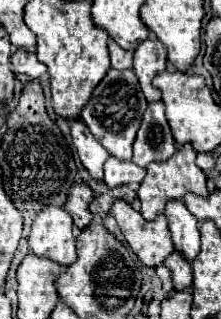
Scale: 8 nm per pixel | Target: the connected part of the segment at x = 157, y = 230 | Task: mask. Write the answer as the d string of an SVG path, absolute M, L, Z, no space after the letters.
M115 200L111 212L123 230L125 240L143 264L159 266L175 250L167 218L163 214L159 214L155 220L145 220L125 200Z

